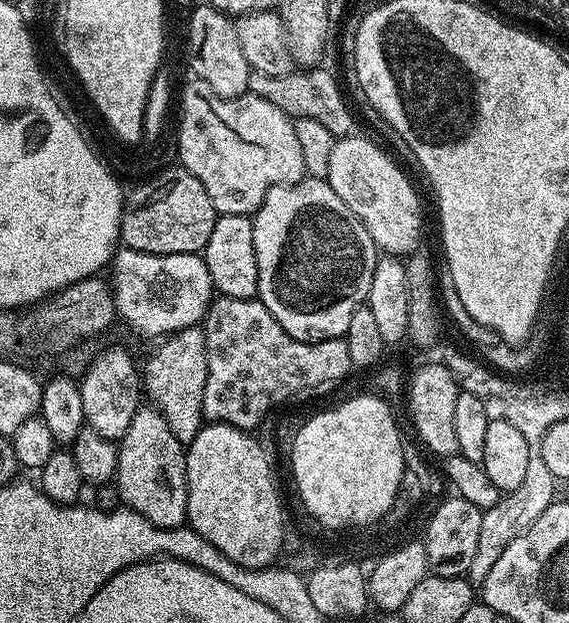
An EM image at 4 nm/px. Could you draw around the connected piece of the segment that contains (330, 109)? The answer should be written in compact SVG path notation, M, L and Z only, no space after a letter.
M294 69L290 74L280 77L251 71L249 94L264 97L264 101L272 101L276 109L280 109L293 120L300 117L312 117L312 121L320 121L320 125L324 125L328 133L336 137L345 137L355 130L355 112L344 94L344 87L339 76L337 74L334 76L330 71L318 70L322 69Z

